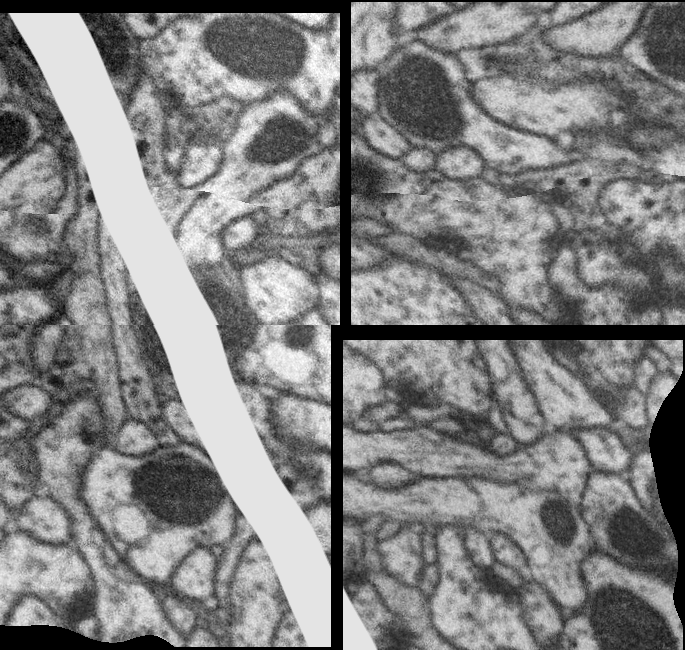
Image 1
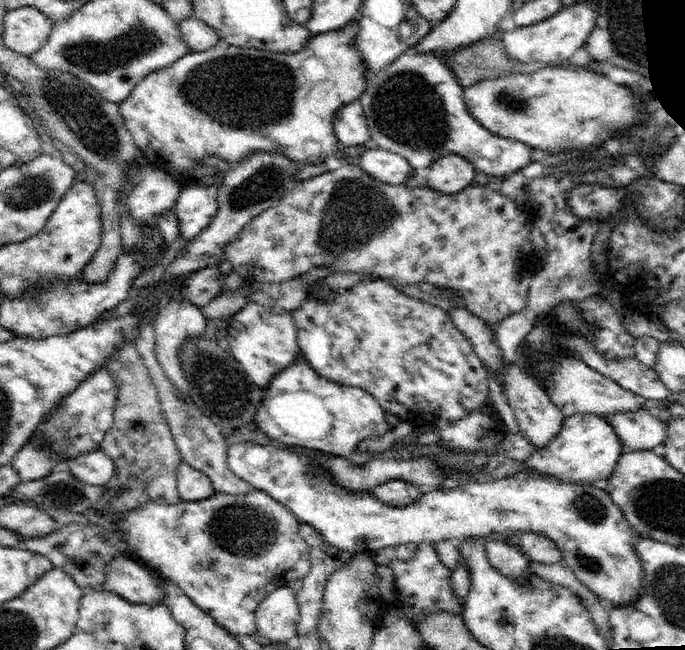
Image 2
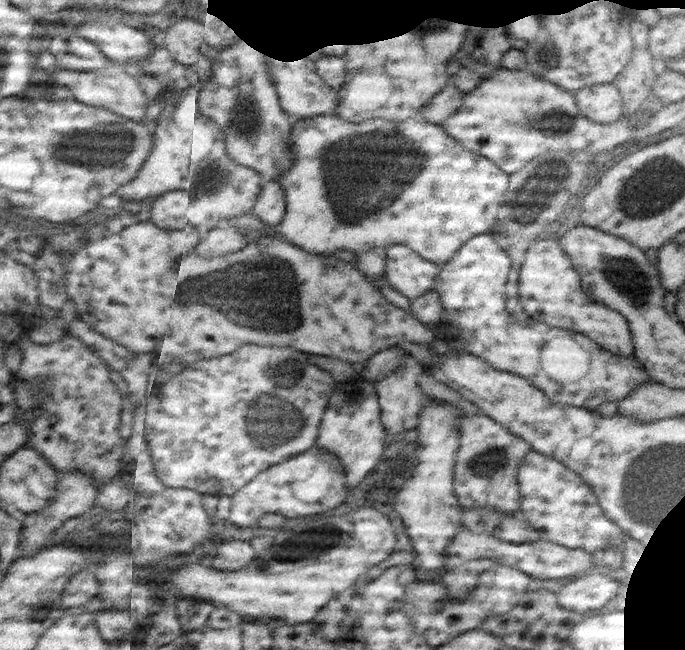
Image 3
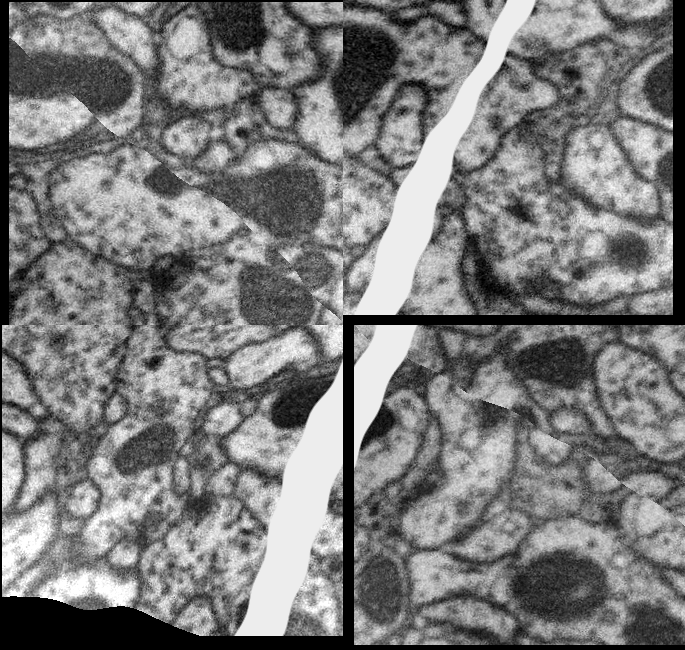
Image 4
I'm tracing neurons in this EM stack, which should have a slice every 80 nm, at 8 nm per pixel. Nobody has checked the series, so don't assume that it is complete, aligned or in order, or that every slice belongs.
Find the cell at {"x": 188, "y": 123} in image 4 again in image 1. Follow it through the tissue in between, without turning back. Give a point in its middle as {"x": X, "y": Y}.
{"x": 460, "y": 163}

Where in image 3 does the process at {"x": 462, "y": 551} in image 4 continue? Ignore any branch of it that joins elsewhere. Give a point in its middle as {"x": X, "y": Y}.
{"x": 469, "y": 649}

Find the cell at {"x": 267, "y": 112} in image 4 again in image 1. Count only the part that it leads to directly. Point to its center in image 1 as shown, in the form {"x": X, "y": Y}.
{"x": 362, "y": 91}

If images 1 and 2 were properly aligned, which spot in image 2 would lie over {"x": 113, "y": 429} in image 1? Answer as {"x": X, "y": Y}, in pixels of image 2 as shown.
{"x": 178, "y": 481}

